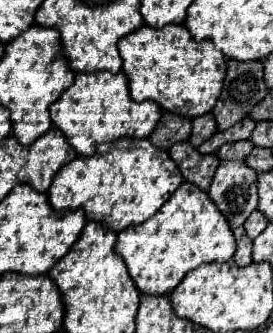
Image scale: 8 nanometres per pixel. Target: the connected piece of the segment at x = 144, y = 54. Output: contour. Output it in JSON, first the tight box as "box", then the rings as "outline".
{"box":[118,24,226,118],"outline":[[[180,24],[164,28],[142,26],[118,42],[118,52],[134,102],[152,100],[162,110],[184,118],[198,118],[214,108],[226,76],[226,60],[212,42],[192,42],[190,32]]]}

